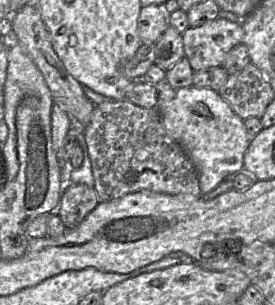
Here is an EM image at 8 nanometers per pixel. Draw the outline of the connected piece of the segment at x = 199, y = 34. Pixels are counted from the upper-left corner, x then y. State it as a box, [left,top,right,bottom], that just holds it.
[182,17,244,72]

